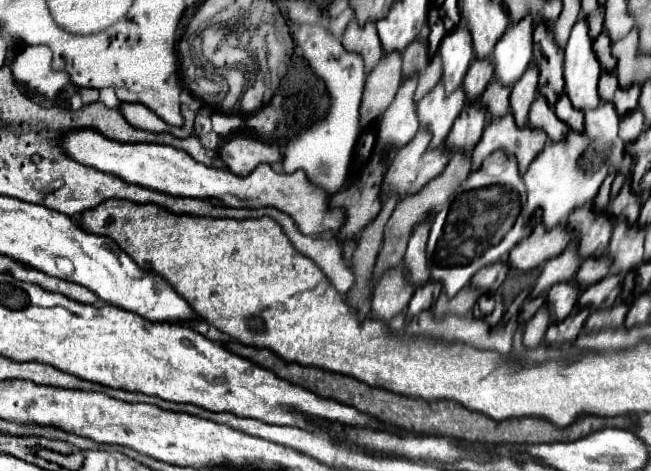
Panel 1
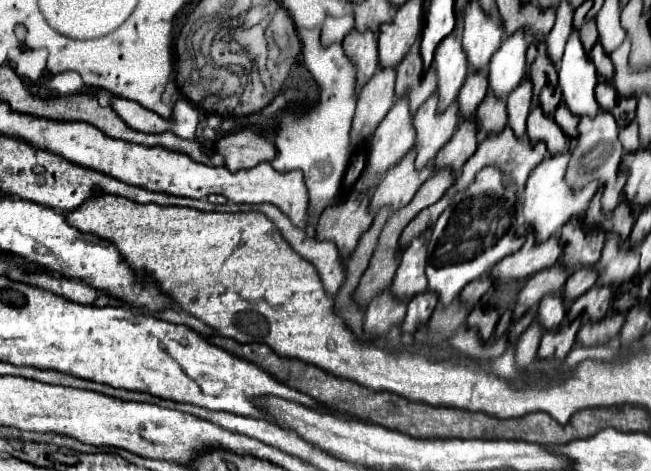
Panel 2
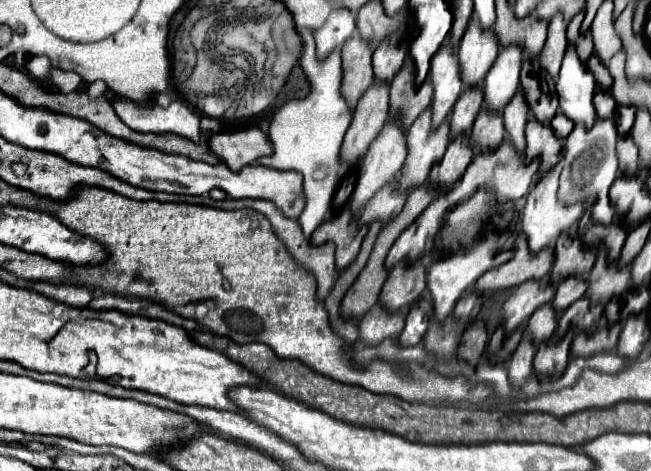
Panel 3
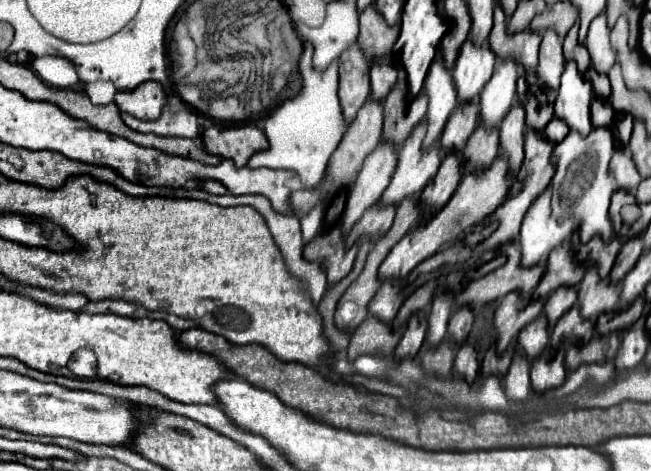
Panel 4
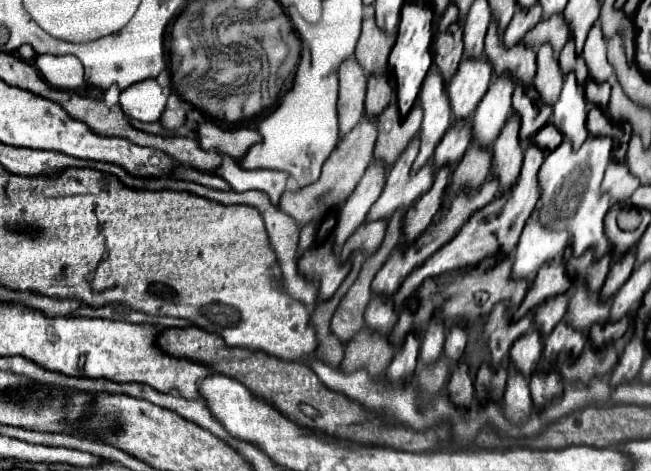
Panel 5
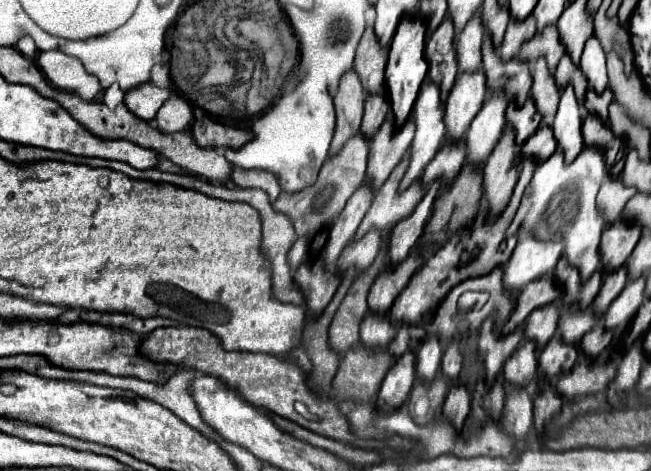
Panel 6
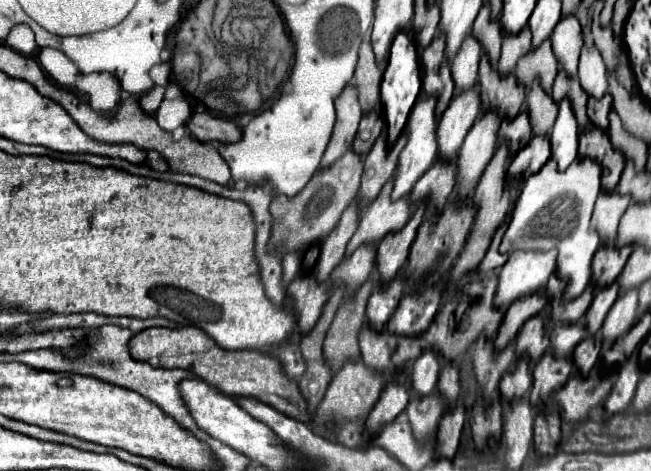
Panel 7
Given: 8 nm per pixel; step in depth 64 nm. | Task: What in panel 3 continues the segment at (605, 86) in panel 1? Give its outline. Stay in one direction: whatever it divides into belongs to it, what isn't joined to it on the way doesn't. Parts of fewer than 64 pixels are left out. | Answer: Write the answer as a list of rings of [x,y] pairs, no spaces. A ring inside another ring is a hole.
[[[596,92],[593,98],[593,104],[596,106],[596,114],[598,118],[608,119],[614,117],[614,110],[616,110],[616,102],[612,100],[610,92]]]

